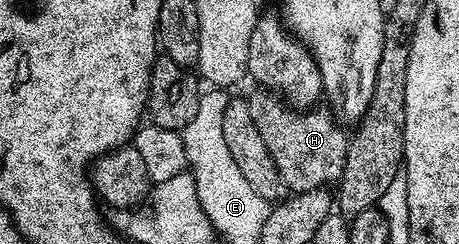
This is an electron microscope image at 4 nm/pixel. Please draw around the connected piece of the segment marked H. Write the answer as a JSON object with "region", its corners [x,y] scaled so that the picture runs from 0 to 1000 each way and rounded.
{"region":[[[553,369],[549,385],[542,381],[540,406],[545,414],[545,463],[549,467],[549,500],[558,516],[558,533],[566,533],[566,566],[575,566],[575,598],[584,598],[584,631],[593,631],[593,664],[601,664],[601,697],[610,697],[610,730],[623,750],[625,775],[634,791],[643,787],[678,787],[691,770],[708,775],[710,754],[721,762],[734,758],[745,730],[745,701],[749,697],[749,664],[754,660],[754,594],[758,586],[758,541],[752,520],[717,455],[693,459],[695,451],[651,451],[632,439],[612,393],[599,385],[588,369]]]}

